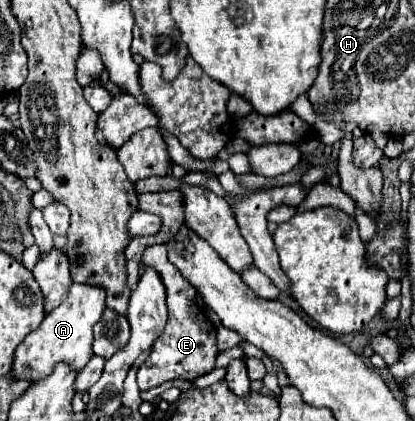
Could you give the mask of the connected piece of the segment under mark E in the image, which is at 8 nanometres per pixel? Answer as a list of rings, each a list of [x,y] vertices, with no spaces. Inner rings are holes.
[[[150,246],[142,254],[142,262],[154,266],[160,272],[160,278],[166,286],[166,304],[168,304],[168,322],[162,336],[154,342],[148,360],[138,368],[138,388],[148,390],[160,386],[168,380],[194,380],[202,374],[208,374],[214,368],[214,360],[218,356],[216,350],[216,328],[206,320],[202,308],[194,302],[196,290],[188,284],[188,280],[174,268],[166,258],[164,246]]]

